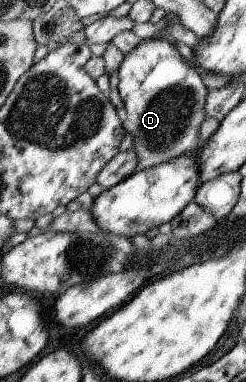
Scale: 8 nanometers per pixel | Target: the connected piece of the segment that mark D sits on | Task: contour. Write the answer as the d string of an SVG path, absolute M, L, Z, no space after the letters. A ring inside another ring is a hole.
M163 39L141 40L132 51L123 55L121 64L116 70L116 77L118 80L116 88L127 114L123 129L133 138L131 148L138 158L136 171L160 165L198 147L198 126L205 118L204 100L208 91L194 69L189 67L179 55L174 45Z

